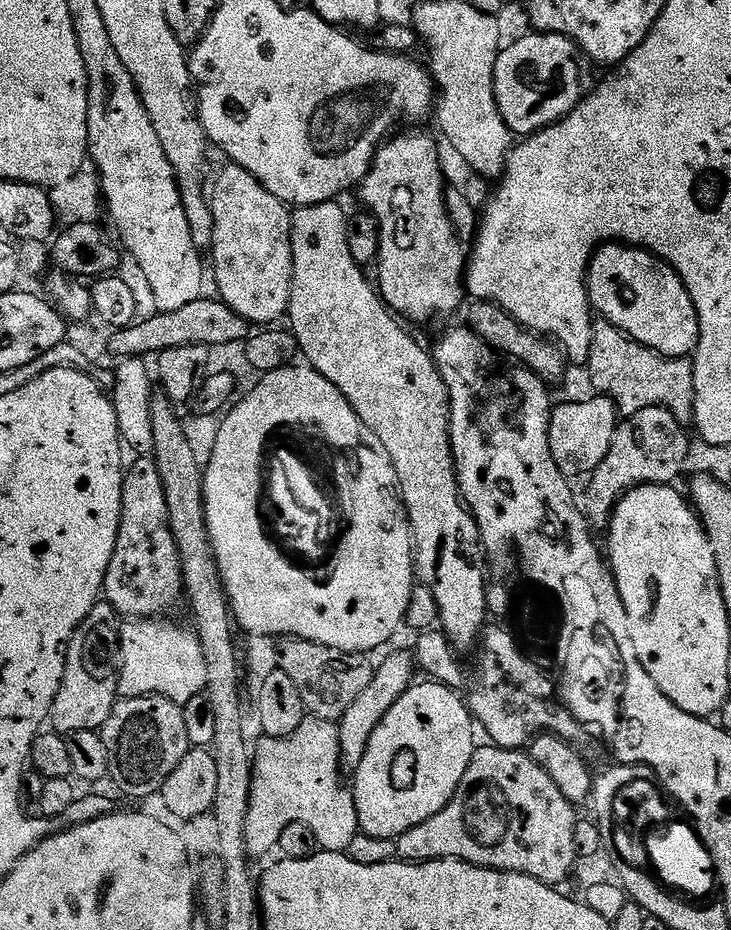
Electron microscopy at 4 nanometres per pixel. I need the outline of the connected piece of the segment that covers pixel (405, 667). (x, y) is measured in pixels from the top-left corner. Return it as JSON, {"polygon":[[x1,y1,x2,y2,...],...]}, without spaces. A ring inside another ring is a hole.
{"polygon":[[411,651,392,652,381,664,375,665,370,686,366,686,366,690,358,694,350,710,346,710,344,717,338,721,340,730,338,759,345,769,354,770,362,762,362,754,366,754,366,746,370,746,370,738,374,730,380,725,382,718,386,718,390,706,394,706,394,702,398,702,398,698,402,698,402,694,406,694,406,690,412,687,414,683,412,675,417,675,417,672]]}

